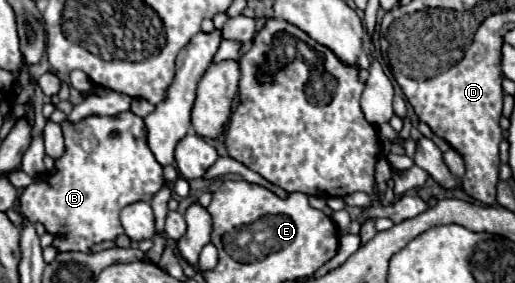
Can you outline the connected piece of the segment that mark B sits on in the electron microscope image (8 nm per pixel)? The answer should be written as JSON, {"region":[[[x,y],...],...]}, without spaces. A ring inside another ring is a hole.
{"region":[[[131,111],[115,117],[85,117],[83,121],[61,123],[65,135],[65,153],[55,161],[57,173],[35,179],[21,195],[21,211],[29,221],[41,221],[49,233],[55,235],[53,245],[59,251],[89,251],[91,245],[101,241],[113,241],[121,235],[119,211],[137,201],[151,201],[163,187],[163,167],[155,161],[155,155],[147,147],[147,127],[143,119]]]}

